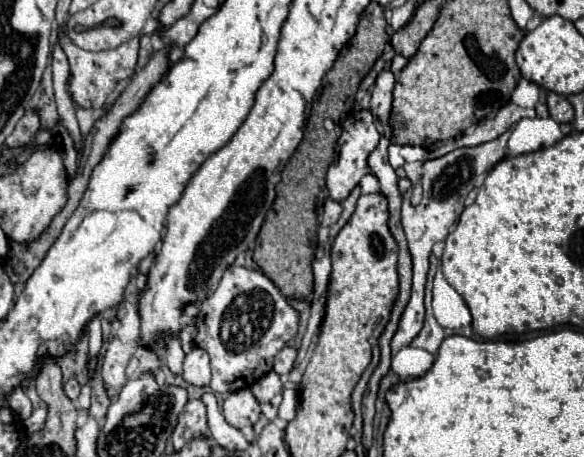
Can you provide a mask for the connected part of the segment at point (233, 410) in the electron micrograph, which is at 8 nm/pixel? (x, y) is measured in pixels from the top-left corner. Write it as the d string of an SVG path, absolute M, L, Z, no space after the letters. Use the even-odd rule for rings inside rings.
M248 388L232 392L224 400L222 410L224 410L226 422L230 422L238 430L242 430L244 426L254 426L260 418L260 404L256 402L256 398Z

